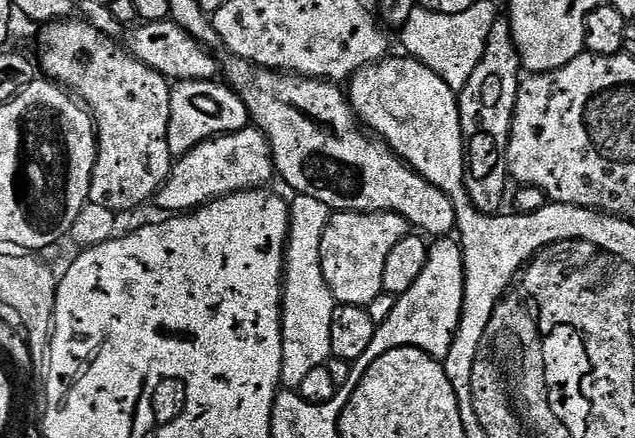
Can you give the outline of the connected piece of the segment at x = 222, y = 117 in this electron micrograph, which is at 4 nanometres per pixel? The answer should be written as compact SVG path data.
M209 79L178 81L171 86L168 117L168 149L171 156L184 156L204 141L215 139L218 135L230 135L248 126L251 126L248 109L229 86Z

